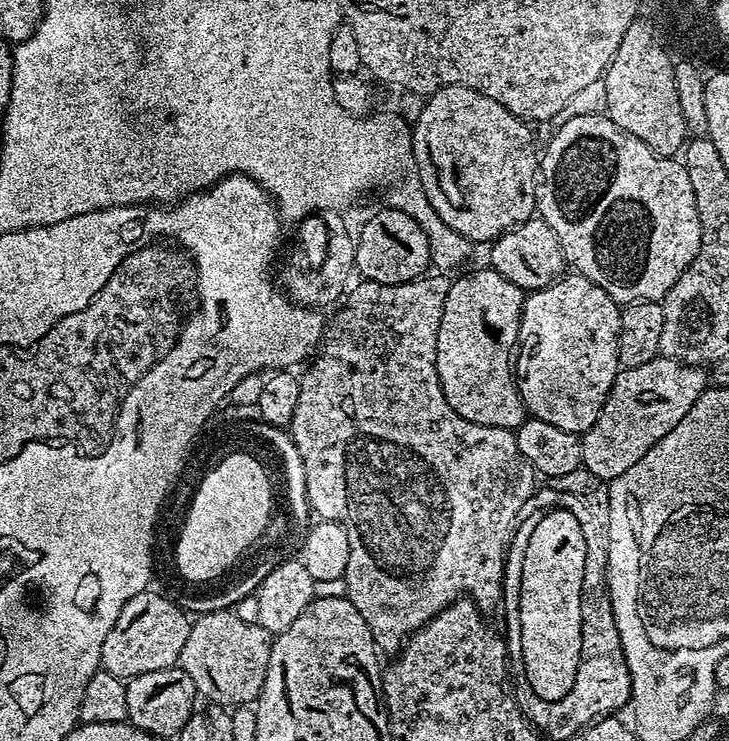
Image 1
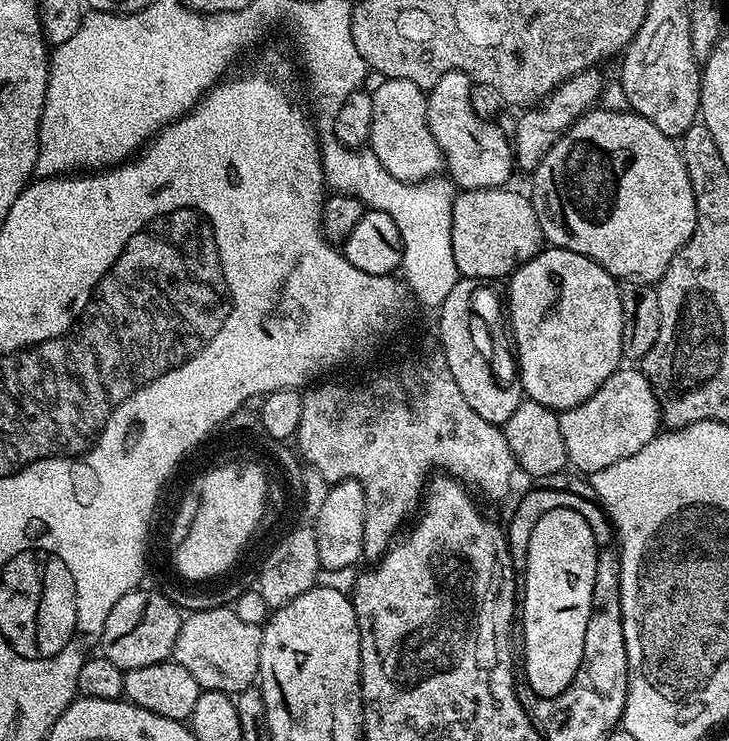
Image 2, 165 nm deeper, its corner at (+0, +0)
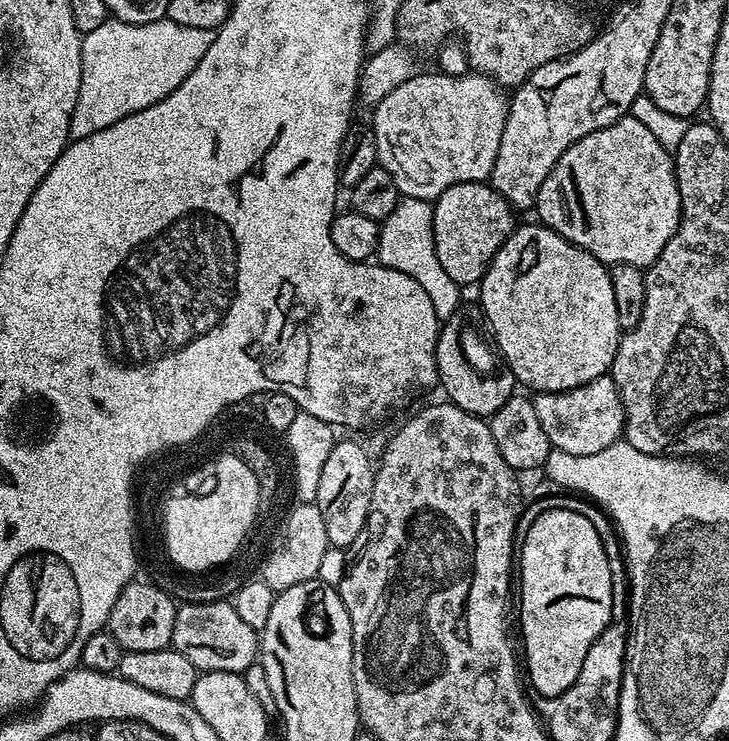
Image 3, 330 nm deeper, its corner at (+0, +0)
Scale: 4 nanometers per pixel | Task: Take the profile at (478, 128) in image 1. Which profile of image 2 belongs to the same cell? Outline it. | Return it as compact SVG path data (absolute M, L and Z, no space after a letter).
M447 72L427 93L428 125L444 156L444 168L457 189L503 188L514 173L514 144L496 124L483 120L472 109L468 77Z

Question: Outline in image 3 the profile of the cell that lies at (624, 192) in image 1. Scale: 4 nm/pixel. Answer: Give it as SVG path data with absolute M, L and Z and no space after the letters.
M631 114L594 134L586 134L554 162L554 170L546 174L542 190L538 190L535 215L539 223L553 228L571 244L577 244L604 265L629 264L648 269L662 254L662 246L674 238L680 225L680 195L676 181L674 156Z

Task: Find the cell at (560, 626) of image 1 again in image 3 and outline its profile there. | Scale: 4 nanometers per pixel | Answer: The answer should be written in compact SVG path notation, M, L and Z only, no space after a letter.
M548 510L546 513L539 515L535 519L534 524L527 531L526 540L522 546L518 549L518 572L520 568L520 632L524 635L524 656L528 659L528 676L532 679L532 684L536 687L534 690L536 696L561 696L567 688L572 685L574 678L578 678L578 670L582 670L582 662L586 658L586 650L590 650L590 646L598 638L598 634L602 634L602 630L606 628L608 624L613 623L612 610L611 610L611 582L610 582L610 562L607 561L606 552L603 550L603 544L601 538L598 536L598 531L594 528L594 523L590 522L590 519L584 517L580 513L574 513L572 510Z

